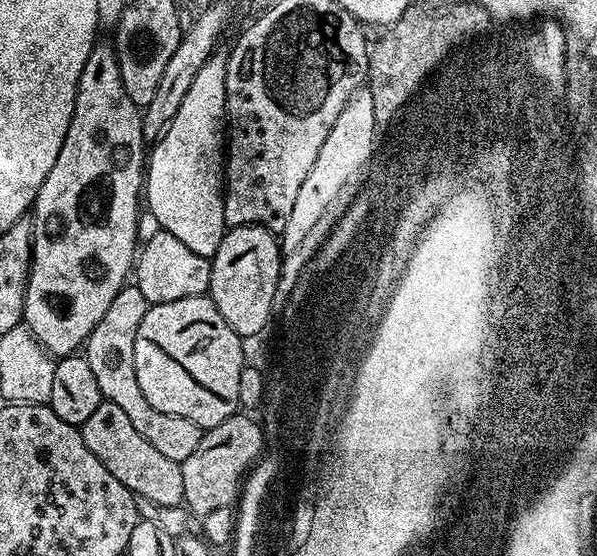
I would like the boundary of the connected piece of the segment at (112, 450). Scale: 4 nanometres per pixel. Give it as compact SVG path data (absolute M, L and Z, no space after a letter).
M102 401L95 413L80 424L79 430L87 449L91 449L91 453L95 453L103 465L107 465L107 473L123 481L123 485L127 485L127 489L138 499L172 507L184 504L181 464L171 461L171 457L163 457L159 449L154 449L140 433L135 433L131 421L124 415L123 409L119 409L119 405Z

